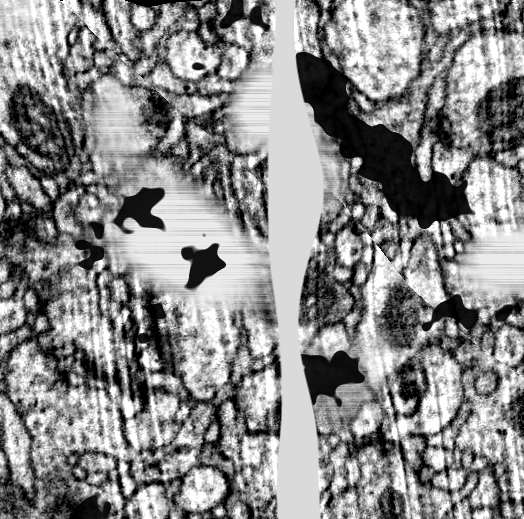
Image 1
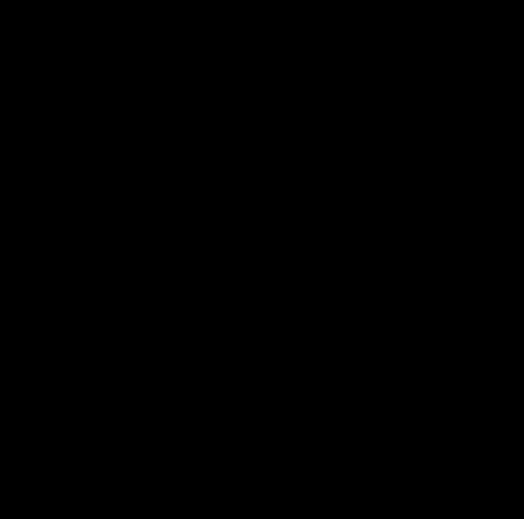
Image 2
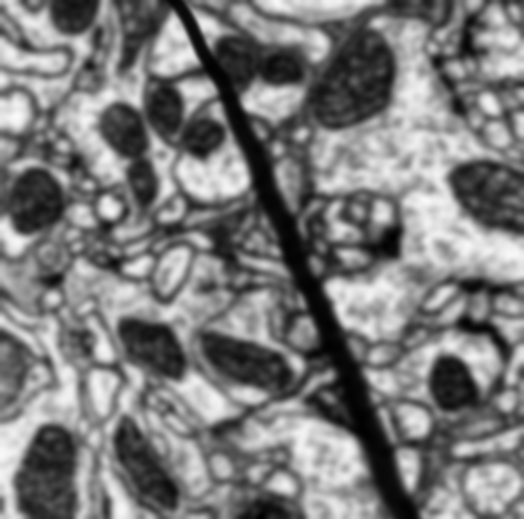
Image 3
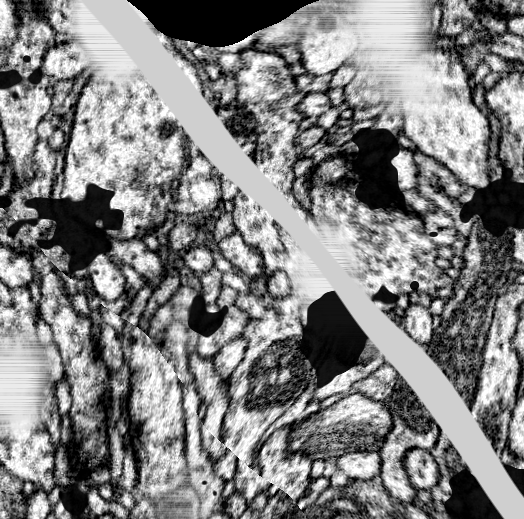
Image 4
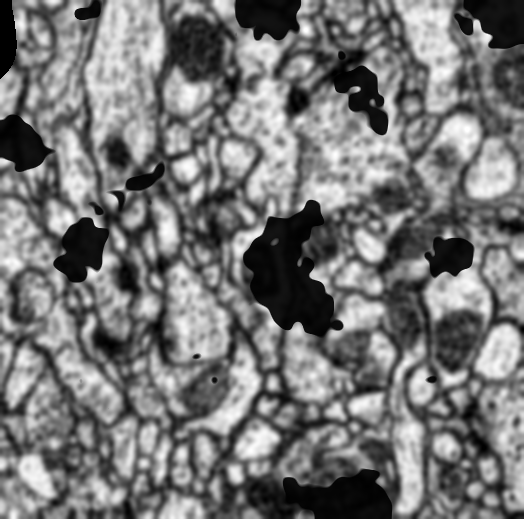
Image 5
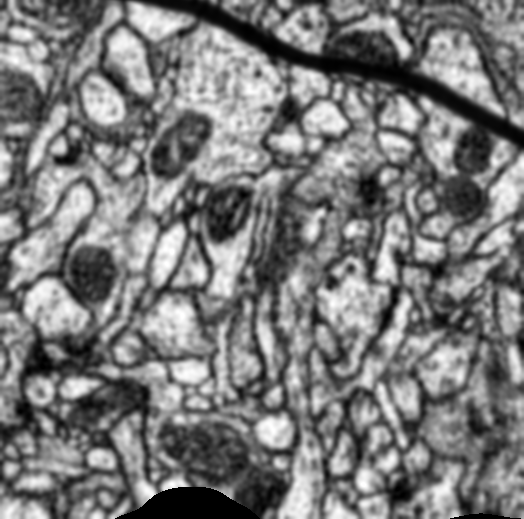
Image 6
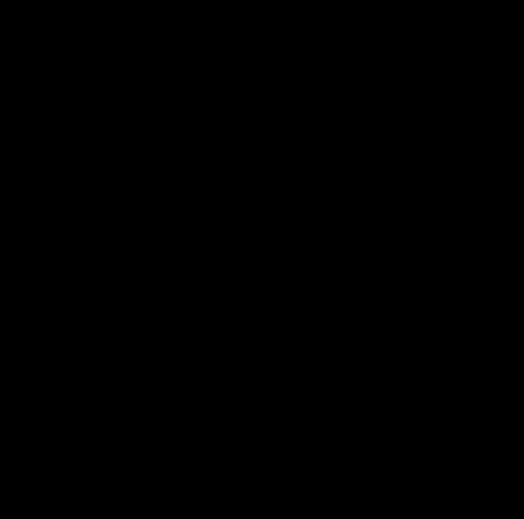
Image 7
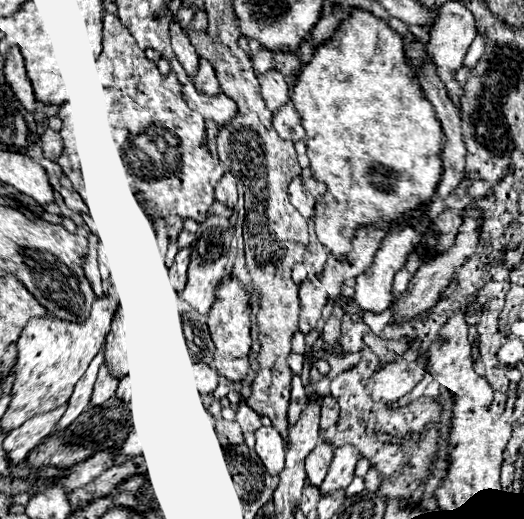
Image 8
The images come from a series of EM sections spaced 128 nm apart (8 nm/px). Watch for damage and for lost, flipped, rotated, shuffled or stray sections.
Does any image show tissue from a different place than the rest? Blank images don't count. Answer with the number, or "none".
3

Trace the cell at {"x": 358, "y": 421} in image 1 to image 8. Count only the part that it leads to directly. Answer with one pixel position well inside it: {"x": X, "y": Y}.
{"x": 202, "y": 377}

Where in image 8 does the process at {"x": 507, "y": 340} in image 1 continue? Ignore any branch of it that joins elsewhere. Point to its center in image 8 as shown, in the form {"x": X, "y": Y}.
{"x": 58, "y": 363}

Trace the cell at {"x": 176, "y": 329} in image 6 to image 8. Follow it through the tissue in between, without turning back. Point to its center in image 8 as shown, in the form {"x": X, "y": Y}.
{"x": 117, "y": 347}

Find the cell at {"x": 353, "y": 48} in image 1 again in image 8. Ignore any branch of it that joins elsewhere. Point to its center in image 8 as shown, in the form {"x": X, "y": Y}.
{"x": 36, "y": 43}

